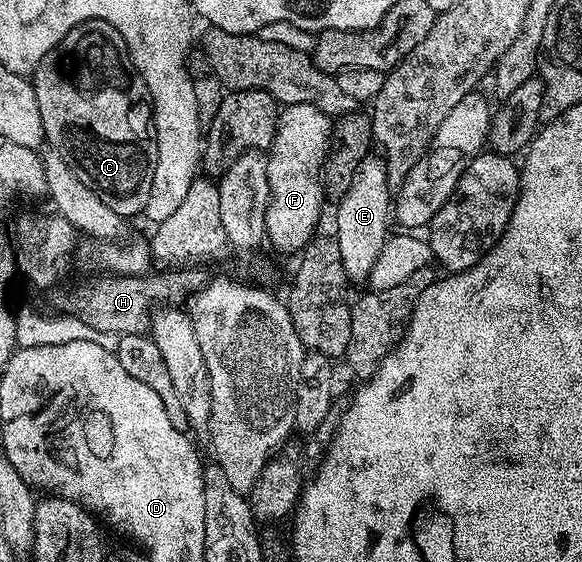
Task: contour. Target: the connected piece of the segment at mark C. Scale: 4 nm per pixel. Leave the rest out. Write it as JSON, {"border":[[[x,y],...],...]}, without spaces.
{"border":[[[85,21],[72,27],[72,31],[68,31],[68,35],[64,35],[64,39],[60,39],[60,43],[56,43],[56,47],[52,47],[52,51],[48,51],[48,55],[44,55],[42,62],[34,66],[32,84],[36,91],[36,103],[40,103],[40,119],[44,123],[46,141],[54,144],[51,146],[65,159],[68,167],[72,167],[72,171],[76,171],[76,179],[80,179],[80,183],[84,183],[84,187],[88,187],[103,198],[106,205],[112,207],[112,211],[116,211],[116,215],[133,219],[137,213],[138,216],[145,214],[148,195],[152,191],[152,183],[155,180],[154,172],[158,154],[158,138],[154,135],[154,106],[150,100],[150,90],[144,83],[140,71],[130,62],[128,47],[120,35],[120,31],[116,27],[112,27],[110,21]]]}

